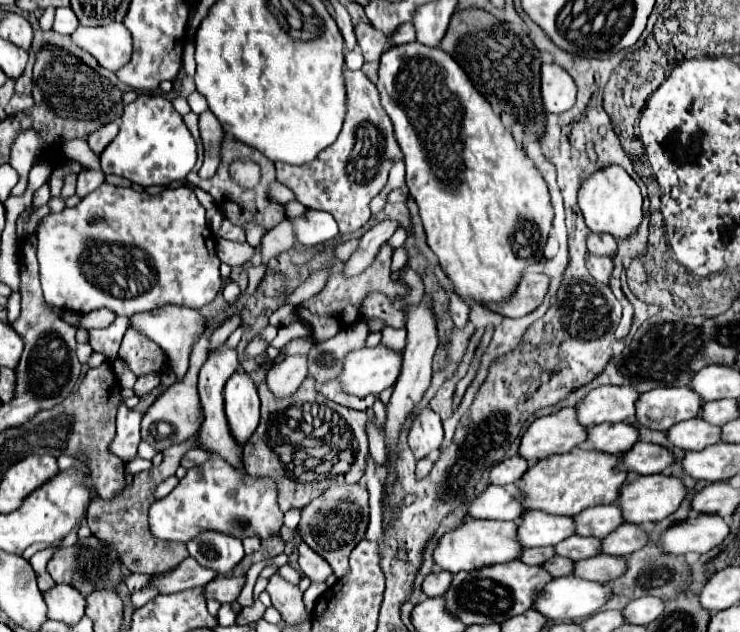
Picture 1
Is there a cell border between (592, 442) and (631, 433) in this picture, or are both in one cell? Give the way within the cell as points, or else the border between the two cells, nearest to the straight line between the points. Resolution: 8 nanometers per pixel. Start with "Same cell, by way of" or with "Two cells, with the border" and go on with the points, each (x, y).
Same cell, by way of (612, 433)

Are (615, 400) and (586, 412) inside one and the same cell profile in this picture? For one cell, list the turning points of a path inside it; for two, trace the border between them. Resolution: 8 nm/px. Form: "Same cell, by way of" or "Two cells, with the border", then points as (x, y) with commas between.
Same cell, by way of (601, 404)

